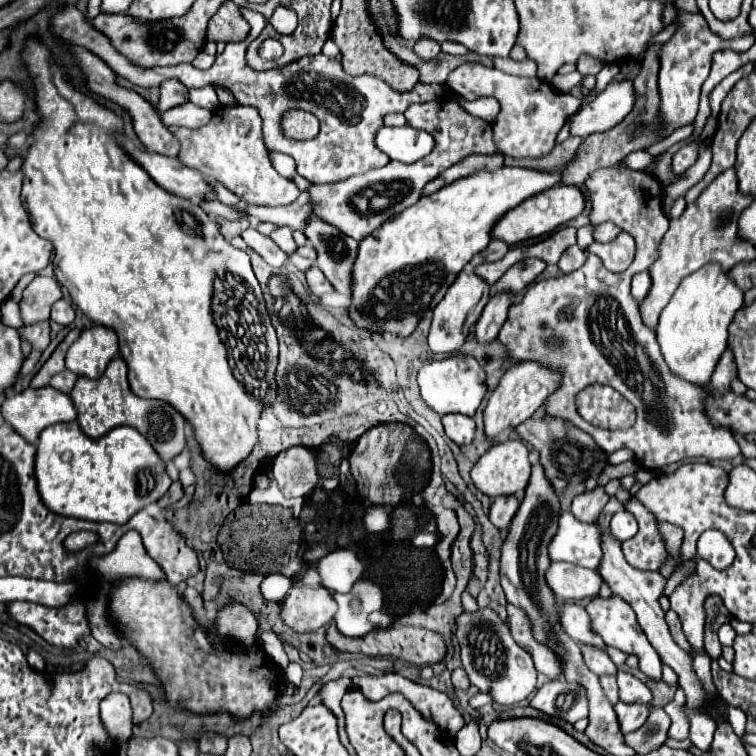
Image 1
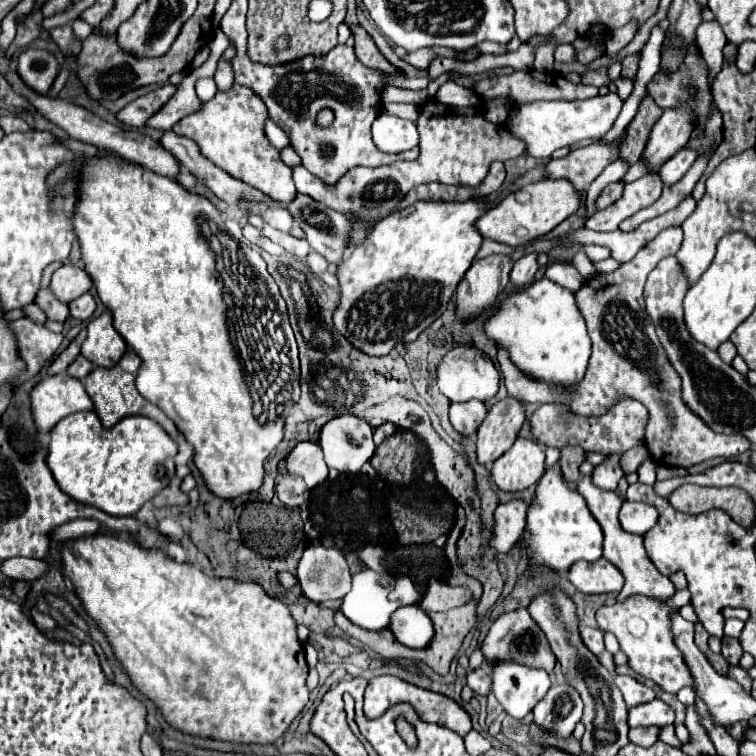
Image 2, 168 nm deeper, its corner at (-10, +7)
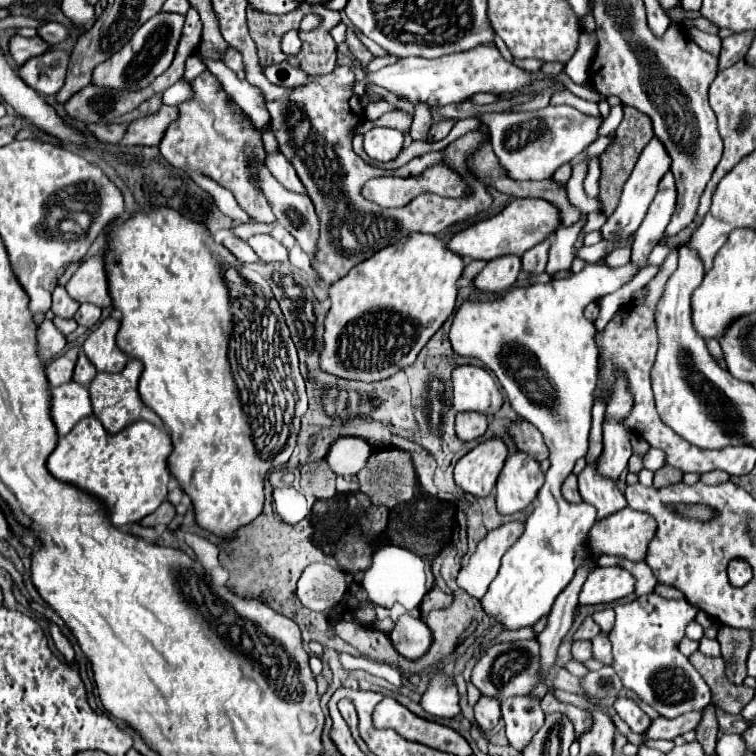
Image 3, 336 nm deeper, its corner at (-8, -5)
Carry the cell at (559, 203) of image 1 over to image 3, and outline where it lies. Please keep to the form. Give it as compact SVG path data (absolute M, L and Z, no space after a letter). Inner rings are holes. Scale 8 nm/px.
M515 198L503 212L499 212L493 218L481 220L459 234L455 234L447 248L461 254L463 258L475 258L475 260L493 260L505 254L523 256L529 248L537 246L539 242L547 240L557 228L561 226L561 216L553 204L547 200L533 200L533 198Z

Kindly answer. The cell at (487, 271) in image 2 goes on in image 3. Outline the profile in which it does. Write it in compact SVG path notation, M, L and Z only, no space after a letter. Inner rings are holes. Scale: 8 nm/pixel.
M517 256L495 258L495 260L487 262L487 266L475 276L473 286L481 292L501 294L513 286L519 270L521 270L521 258L517 258Z

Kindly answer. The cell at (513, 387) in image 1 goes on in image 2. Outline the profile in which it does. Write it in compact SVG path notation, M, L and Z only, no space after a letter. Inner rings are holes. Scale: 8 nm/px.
M511 396L493 404L477 432L477 462L487 466L503 456L513 446L523 422L523 404L511 400Z

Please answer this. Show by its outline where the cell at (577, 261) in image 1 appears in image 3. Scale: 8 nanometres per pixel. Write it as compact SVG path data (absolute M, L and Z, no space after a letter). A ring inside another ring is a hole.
M631 248L615 250L615 252L611 252L609 256L603 258L603 262L605 262L607 266L623 266L623 264L627 264L629 260L631 260Z

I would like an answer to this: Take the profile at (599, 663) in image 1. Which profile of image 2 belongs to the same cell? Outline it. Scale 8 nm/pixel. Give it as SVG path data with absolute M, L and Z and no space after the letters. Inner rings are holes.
M583 626L583 628L579 628L579 632L581 632L583 644L585 644L593 654L599 654L599 652L605 650L605 646L603 646L603 632L601 632L599 628L587 628L587 626Z

